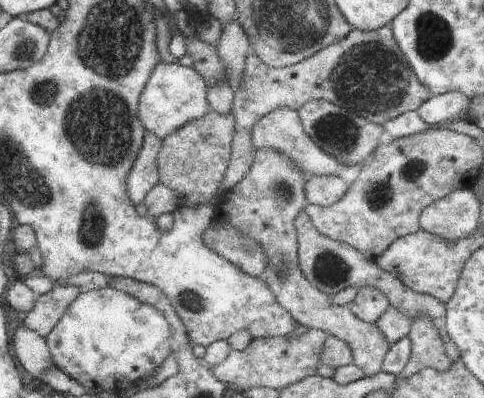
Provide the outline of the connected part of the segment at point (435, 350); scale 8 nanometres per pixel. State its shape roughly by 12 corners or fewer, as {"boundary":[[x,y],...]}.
{"boundary":[[433,321],[411,323],[412,356],[400,377],[452,363]]}

